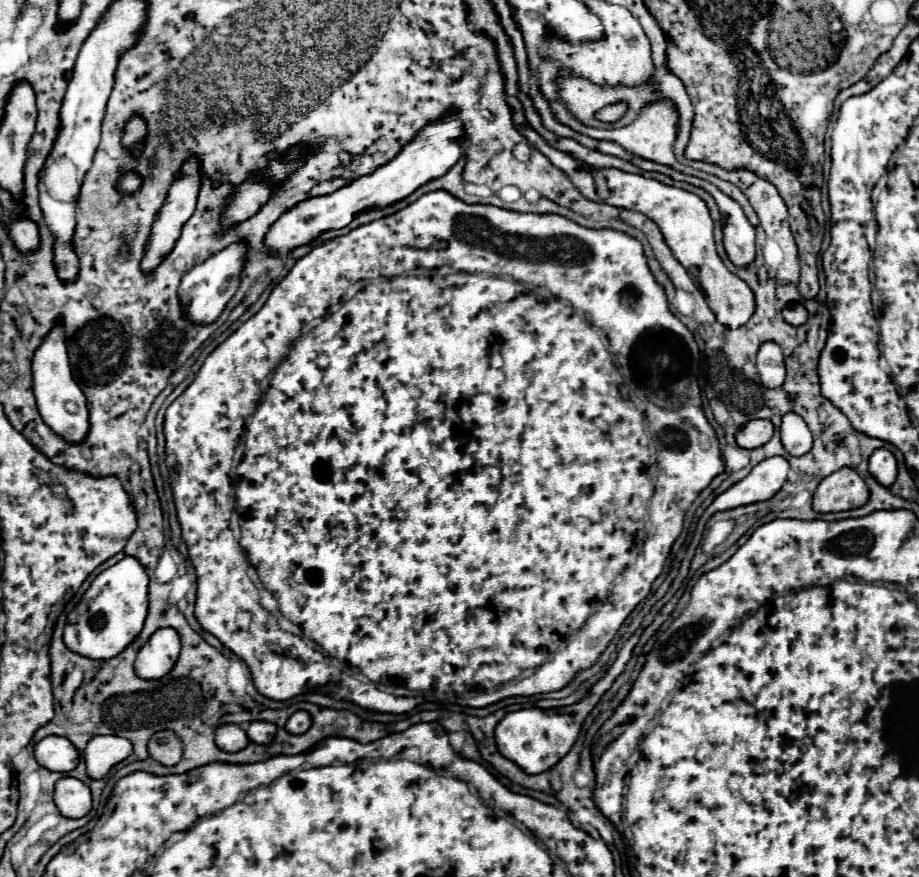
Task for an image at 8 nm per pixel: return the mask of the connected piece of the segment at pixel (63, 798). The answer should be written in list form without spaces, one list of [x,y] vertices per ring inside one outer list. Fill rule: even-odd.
[[[62,777],[56,783],[54,803],[64,817],[80,819],[92,809],[92,793],[82,781],[74,777]]]

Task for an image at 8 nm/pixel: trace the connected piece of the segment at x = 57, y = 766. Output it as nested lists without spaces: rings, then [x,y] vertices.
[[[44,737],[36,747],[34,747],[36,761],[56,773],[68,773],[76,769],[80,755],[78,749],[66,739],[66,737]]]

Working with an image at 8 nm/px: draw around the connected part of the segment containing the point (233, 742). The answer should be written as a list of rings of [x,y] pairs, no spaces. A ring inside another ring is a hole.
[[[224,725],[216,731],[216,745],[222,749],[222,751],[228,751],[228,753],[238,753],[242,751],[246,745],[248,745],[248,735],[242,727],[238,725]]]

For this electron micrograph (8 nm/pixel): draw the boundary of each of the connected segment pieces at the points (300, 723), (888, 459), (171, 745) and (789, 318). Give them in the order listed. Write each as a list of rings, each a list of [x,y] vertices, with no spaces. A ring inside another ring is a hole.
[[[298,711],[298,713],[294,713],[294,715],[288,719],[286,729],[288,729],[290,733],[294,733],[294,735],[302,735],[302,733],[306,733],[306,731],[310,729],[310,725],[312,725],[310,715],[308,715],[306,711]]]
[[[876,449],[870,457],[870,475],[884,487],[890,487],[896,481],[896,459],[888,449]]]
[[[156,733],[156,737],[152,737],[152,741],[148,743],[148,753],[164,767],[172,767],[182,757],[182,743],[176,733]]]
[[[790,303],[790,305],[786,305],[786,307],[782,309],[782,317],[784,317],[784,321],[790,323],[790,325],[802,325],[802,323],[806,321],[808,313],[806,313],[806,309],[804,309],[800,303]]]

